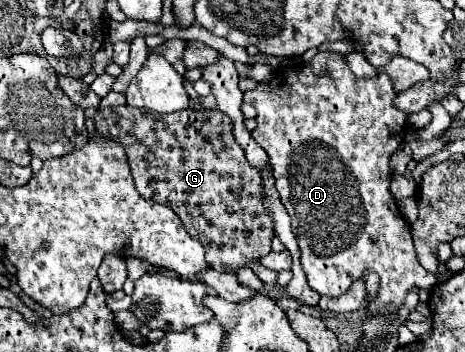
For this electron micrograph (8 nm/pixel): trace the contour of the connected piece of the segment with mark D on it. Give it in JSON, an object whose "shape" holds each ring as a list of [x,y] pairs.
{"shape":[[[318,52],[310,62],[278,70],[270,82],[260,82],[254,90],[244,92],[244,102],[258,112],[258,126],[252,130],[252,136],[268,152],[276,190],[292,218],[292,232],[298,238],[308,286],[322,296],[336,298],[352,282],[364,278],[364,272],[376,272],[380,276],[378,296],[369,304],[374,314],[384,314],[390,309],[399,311],[414,286],[432,288],[436,284],[436,276],[428,274],[416,260],[410,226],[398,212],[388,188],[392,178],[388,166],[390,154],[404,144],[408,132],[408,112],[394,106],[396,96],[388,74],[356,78],[348,68],[346,56],[340,52]]]}

